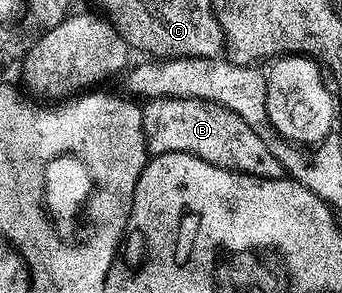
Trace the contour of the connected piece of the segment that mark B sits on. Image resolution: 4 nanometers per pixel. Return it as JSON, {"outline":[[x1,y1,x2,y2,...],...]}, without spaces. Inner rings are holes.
{"outline":[[184,98,147,100,142,107,141,124,149,156,187,152,209,164,259,179,281,179,285,176,280,161,276,160,264,141,249,128,248,123,238,114,218,104]]}

